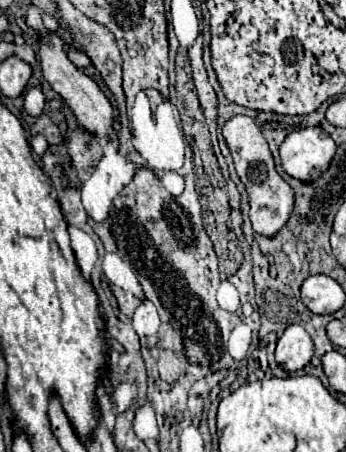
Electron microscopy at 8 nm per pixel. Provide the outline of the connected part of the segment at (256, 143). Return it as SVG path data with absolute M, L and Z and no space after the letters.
M234 116L230 118L222 128L224 140L228 144L228 150L234 158L236 172L248 192L250 198L250 222L252 228L262 236L274 236L290 218L294 208L294 192L292 188L282 180L282 176L274 170L272 152L268 150L268 144L256 126L252 118L246 116Z

